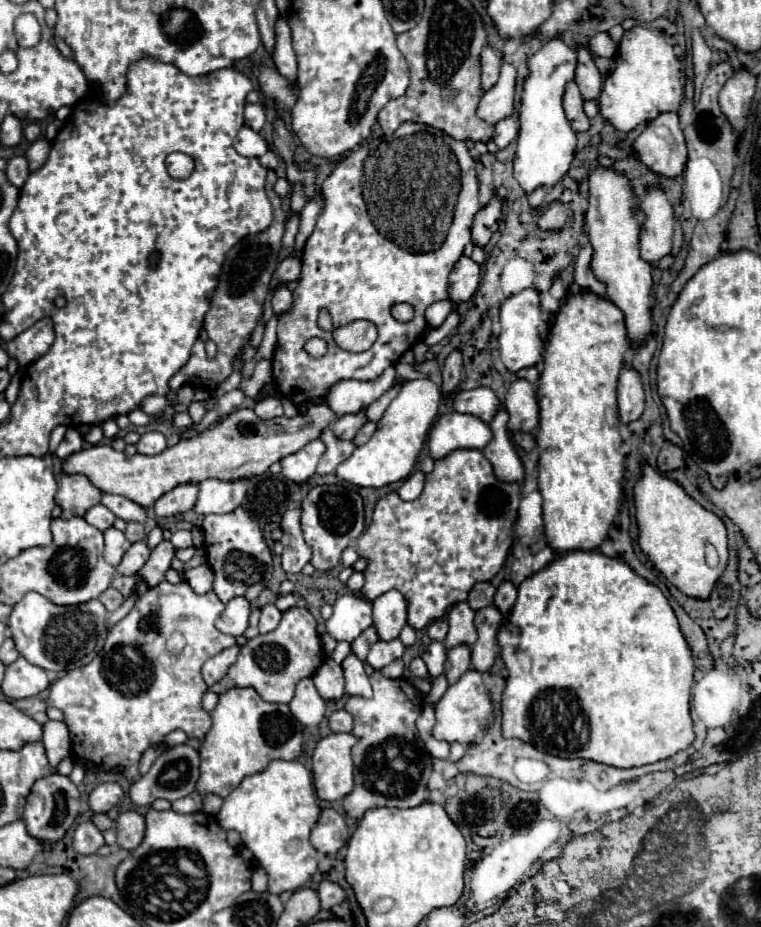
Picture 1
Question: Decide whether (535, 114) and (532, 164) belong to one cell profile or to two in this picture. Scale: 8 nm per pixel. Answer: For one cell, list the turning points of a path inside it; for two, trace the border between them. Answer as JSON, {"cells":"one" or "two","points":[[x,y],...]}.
{"cells":"one","points":[[533,140]]}

